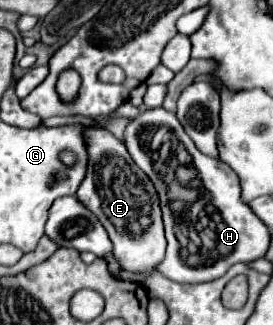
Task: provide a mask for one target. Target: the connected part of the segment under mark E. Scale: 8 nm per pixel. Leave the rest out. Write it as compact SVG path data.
M88 128L86 144L90 162L86 178L80 184L76 196L106 226L114 244L114 256L120 266L134 274L150 274L164 260L166 250L162 212L158 204L158 194L154 192L154 184L134 164L126 146L108 130Z

